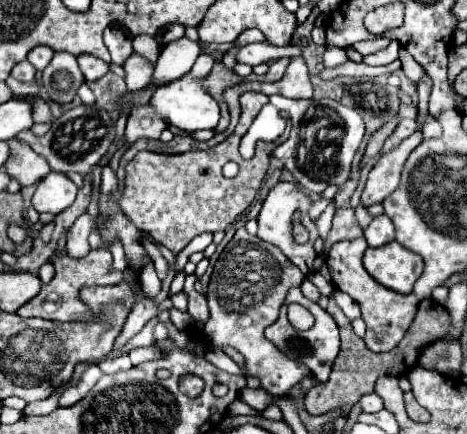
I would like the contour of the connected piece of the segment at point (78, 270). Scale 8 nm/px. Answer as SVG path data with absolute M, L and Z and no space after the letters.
M67 230L59 238L59 246L53 256L53 266L55 266L55 278L49 284L43 284L41 292L23 304L17 310L17 316L21 318L43 318L43 320L57 320L57 322L75 322L75 320L89 320L91 312L89 308L79 300L79 290L83 286L107 286L118 285L124 279L123 272L113 270L111 272L111 262L113 256L107 250L89 250L83 258L73 258L67 254Z

